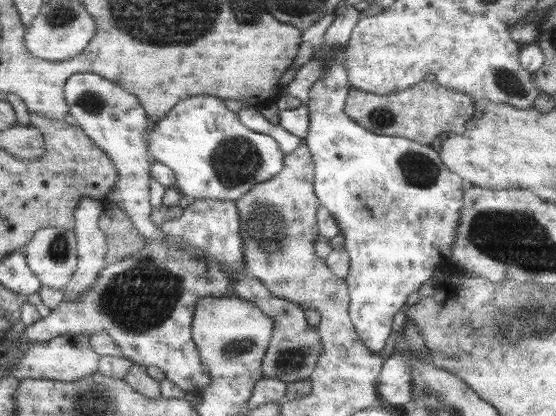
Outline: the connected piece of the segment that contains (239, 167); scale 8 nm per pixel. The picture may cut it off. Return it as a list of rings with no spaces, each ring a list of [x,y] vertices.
[[[214,95],[182,99],[151,128],[151,158],[171,168],[176,175],[175,188],[193,199],[235,201],[254,185],[277,175],[284,166],[285,153],[277,141],[245,127],[237,114]]]

